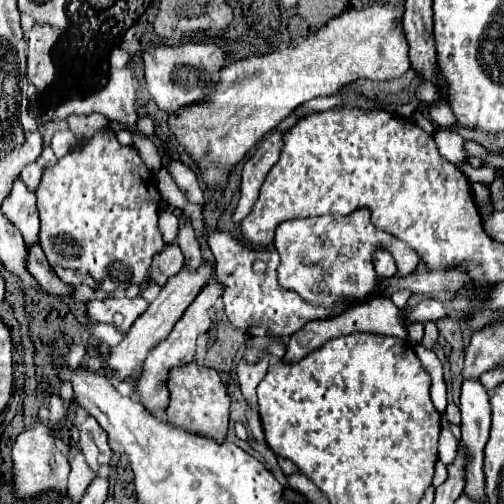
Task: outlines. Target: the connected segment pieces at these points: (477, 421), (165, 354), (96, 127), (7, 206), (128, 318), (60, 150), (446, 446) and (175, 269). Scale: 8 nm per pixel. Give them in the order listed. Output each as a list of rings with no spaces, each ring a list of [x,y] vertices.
[[[465,379],[461,387],[461,443],[465,445],[465,453],[469,455],[469,463],[465,467],[467,483],[465,483],[465,493],[473,495],[473,499],[483,499],[483,485],[485,485],[485,475],[483,475],[483,449],[489,439],[489,425],[491,425],[491,407],[489,407],[489,395],[485,387],[481,387],[479,379]]]
[[[213,279],[209,281],[201,295],[197,295],[197,299],[191,303],[191,307],[183,313],[183,317],[175,323],[173,331],[169,333],[167,339],[159,341],[151,353],[147,355],[145,359],[145,365],[143,365],[143,371],[141,375],[135,379],[135,393],[139,397],[141,403],[145,403],[145,407],[153,413],[153,409],[157,407],[167,407],[169,403],[169,389],[167,389],[167,377],[169,377],[169,371],[175,369],[175,367],[183,367],[183,365],[189,365],[193,359],[195,359],[195,349],[197,349],[197,337],[199,335],[205,335],[209,329],[211,329],[211,315],[209,315],[209,309],[215,305],[215,301],[223,295],[223,285]]]
[[[91,113],[91,115],[73,114],[67,118],[67,122],[69,129],[71,129],[75,135],[79,135],[79,133],[85,135],[85,137],[79,137],[79,141],[91,139],[97,131],[101,131],[101,129],[105,129],[105,127],[109,125],[109,121],[107,121],[103,115],[99,115],[99,113]]]
[[[19,177],[13,181],[11,191],[3,201],[3,211],[9,219],[13,219],[27,245],[39,241],[39,215],[35,207],[35,193],[31,193]]]
[[[139,295],[135,299],[127,299],[127,297],[107,297],[103,301],[93,299],[87,303],[87,313],[91,321],[99,321],[99,323],[111,323],[115,325],[119,331],[127,333],[129,327],[133,325],[133,321],[145,313],[149,307],[149,303]]]
[[[57,131],[53,135],[53,141],[51,141],[51,149],[55,151],[57,157],[63,157],[67,155],[75,145],[75,135],[71,131]]]
[[[443,427],[441,437],[439,437],[439,461],[443,465],[449,465],[455,459],[455,453],[457,453],[457,439],[453,437],[451,431]]]
[[[169,245],[165,247],[165,251],[161,251],[161,255],[157,255],[157,259],[153,259],[149,279],[163,287],[169,277],[177,275],[183,269],[183,263],[185,263],[185,257],[181,249],[177,245]]]

